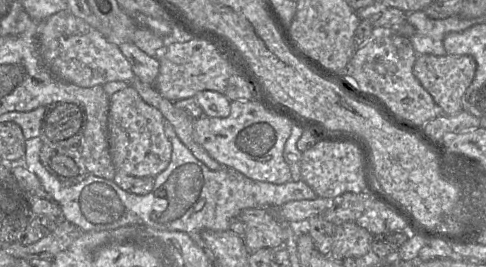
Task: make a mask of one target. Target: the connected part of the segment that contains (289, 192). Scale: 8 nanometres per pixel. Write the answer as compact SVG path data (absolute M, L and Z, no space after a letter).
M293 125L285 143L283 155L291 171L291 180L283 184L256 181L228 166L222 166L216 171L211 170L199 161L177 136L171 139L172 156L169 165L154 178L152 191L145 195L127 192L113 180L92 174L77 184L62 184L40 161L43 145L40 136L26 140L24 163L25 167L39 178L45 191L61 206L63 218L83 232L114 230L127 225L143 224L161 231L185 232L196 244L202 245L201 231L229 230L231 219L238 217L244 209L277 210L289 201L317 198L314 190L301 179L303 152L297 148L297 142L302 133L300 127Z

